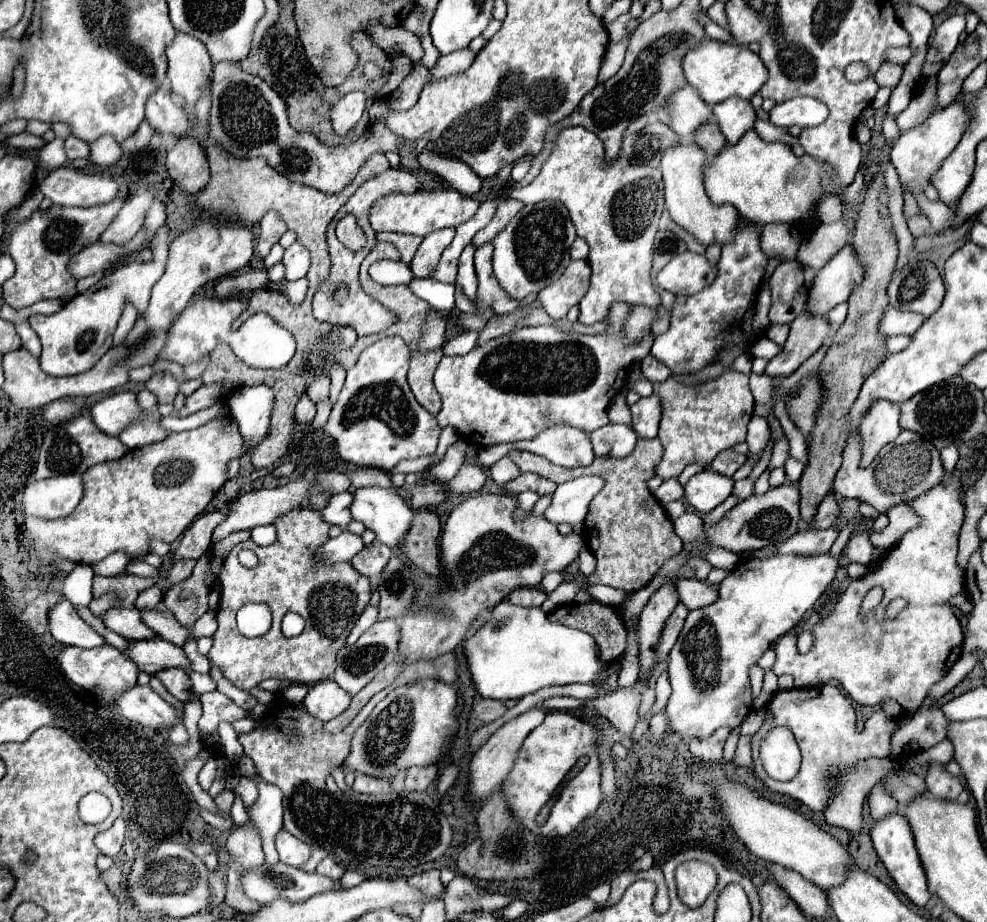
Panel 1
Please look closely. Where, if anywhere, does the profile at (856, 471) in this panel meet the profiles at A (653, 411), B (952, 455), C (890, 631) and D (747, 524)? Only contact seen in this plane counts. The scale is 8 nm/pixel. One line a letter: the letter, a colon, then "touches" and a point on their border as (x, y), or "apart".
A: apart
B: touches (942, 463)
C: touches (929, 490)
D: apart

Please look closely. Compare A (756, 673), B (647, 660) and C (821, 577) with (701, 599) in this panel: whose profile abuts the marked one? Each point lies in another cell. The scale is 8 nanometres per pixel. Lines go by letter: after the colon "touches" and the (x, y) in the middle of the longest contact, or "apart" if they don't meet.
A: apart
B: touches (675, 591)
C: touches (708, 604)

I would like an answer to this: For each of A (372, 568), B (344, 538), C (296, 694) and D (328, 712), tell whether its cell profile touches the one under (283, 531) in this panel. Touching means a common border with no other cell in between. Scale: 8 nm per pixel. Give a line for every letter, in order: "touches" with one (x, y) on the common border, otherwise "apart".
A: touches (360, 573)
B: touches (324, 560)
C: touches (299, 683)
D: touches (319, 681)

